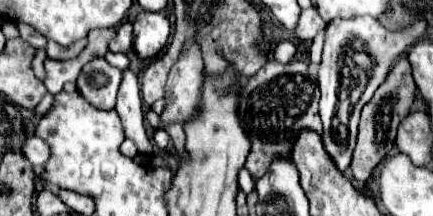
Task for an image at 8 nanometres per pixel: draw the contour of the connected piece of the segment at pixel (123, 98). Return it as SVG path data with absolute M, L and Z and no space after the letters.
M124 71L124 81L118 91L116 113L120 115L126 139L132 139L136 143L140 155L152 155L156 149L154 149L152 141L148 141L146 129L144 129L140 85L138 85L138 79L132 71Z

